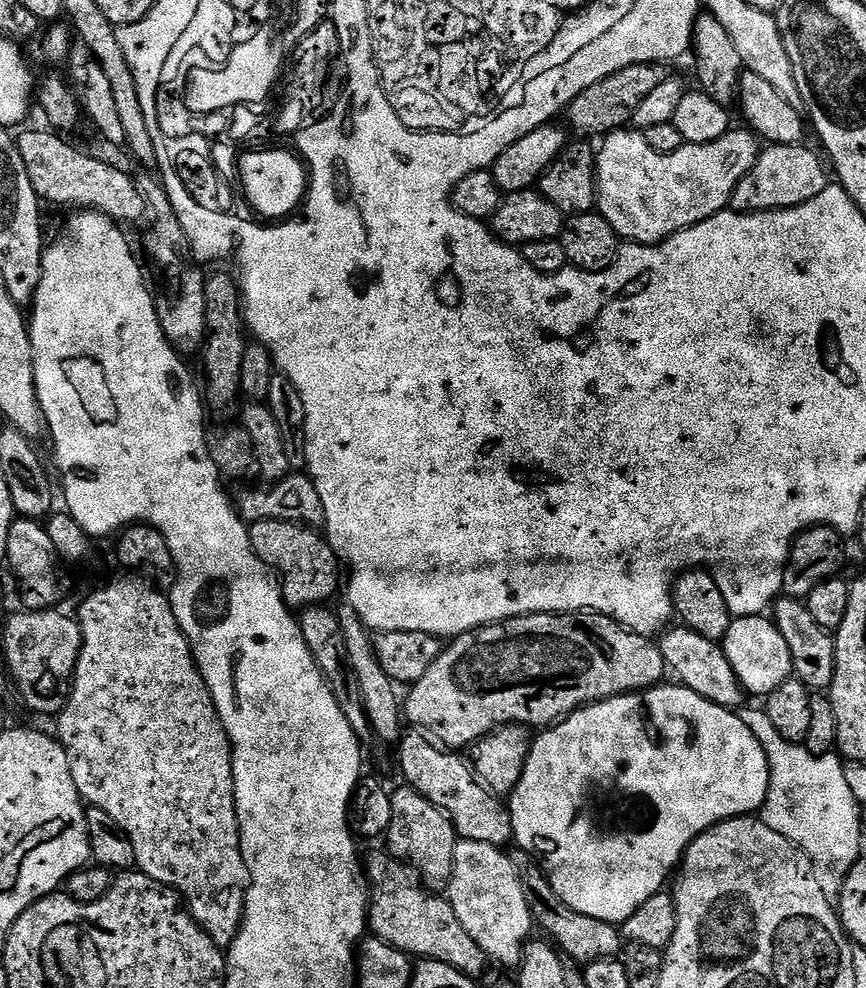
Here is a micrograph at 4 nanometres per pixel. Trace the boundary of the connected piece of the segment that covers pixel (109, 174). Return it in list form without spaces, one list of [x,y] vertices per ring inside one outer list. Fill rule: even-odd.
[[[36,128],[33,132],[24,132],[19,133],[16,136],[16,145],[18,146],[18,154],[22,154],[22,158],[26,162],[26,174],[30,174],[30,186],[34,186],[37,196],[40,197],[41,201],[45,205],[48,204],[65,204],[68,207],[68,210],[91,210],[93,212],[101,212],[104,216],[110,217],[112,220],[119,222],[121,225],[129,226],[128,224],[136,224],[140,219],[145,219],[146,213],[148,211],[148,204],[142,198],[142,194],[138,190],[136,185],[136,180],[133,177],[128,177],[126,173],[123,172],[120,168],[115,168],[112,164],[107,164],[104,160],[99,160],[96,156],[87,156],[80,148],[75,148],[72,144],[67,144],[65,137],[61,135],[59,131],[56,130],[47,130],[48,132],[43,132],[42,129]]]

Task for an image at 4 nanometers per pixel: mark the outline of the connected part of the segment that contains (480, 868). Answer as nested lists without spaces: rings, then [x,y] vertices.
[[[460,840],[454,850],[454,870],[446,889],[446,899],[452,904],[454,914],[458,914],[458,922],[462,922],[466,934],[482,946],[489,961],[496,963],[497,960],[512,969],[519,965],[524,959],[524,946],[533,935],[534,921],[511,855],[504,848]]]

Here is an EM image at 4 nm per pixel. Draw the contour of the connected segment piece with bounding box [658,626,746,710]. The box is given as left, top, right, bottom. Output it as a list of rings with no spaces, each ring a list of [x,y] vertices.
[[[672,626],[659,637],[658,647],[664,659],[665,669],[671,675],[673,672],[677,676],[673,677],[683,687],[694,690],[694,694],[729,710],[740,710],[745,707],[744,687],[734,672],[734,666],[730,666],[723,647],[717,641],[702,638],[702,634],[692,632],[683,626]]]

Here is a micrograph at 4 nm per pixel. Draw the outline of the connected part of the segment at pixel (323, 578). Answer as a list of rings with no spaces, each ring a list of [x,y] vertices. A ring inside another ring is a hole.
[[[257,520],[248,529],[254,554],[258,554],[268,568],[282,577],[290,593],[291,607],[296,610],[327,605],[328,599],[342,588],[340,560],[327,539],[316,532],[319,531],[315,527],[295,520]]]

